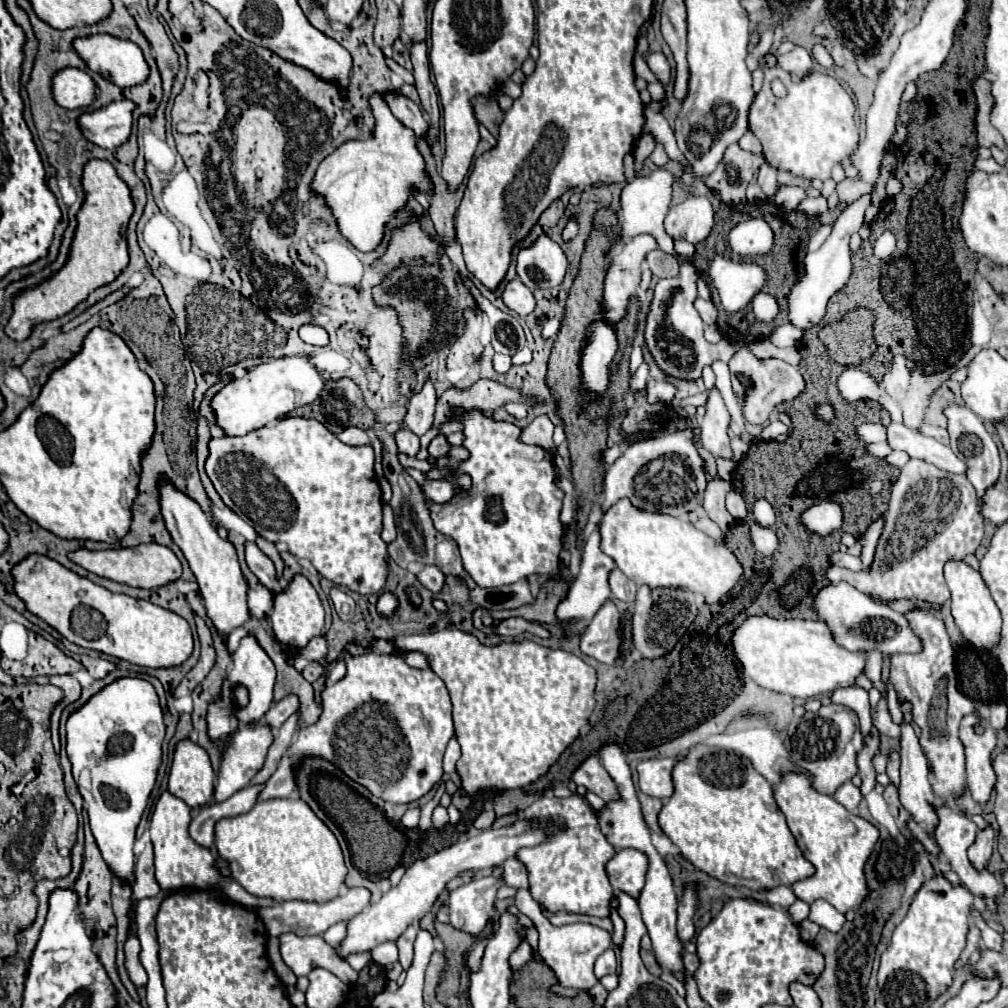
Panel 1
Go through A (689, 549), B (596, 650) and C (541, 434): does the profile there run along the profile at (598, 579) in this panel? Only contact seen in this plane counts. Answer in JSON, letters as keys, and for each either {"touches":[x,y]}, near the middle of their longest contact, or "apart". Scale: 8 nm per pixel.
{"A":{"touches":[603,550]},"B":{"touches":[599,608]},"C":"apart"}

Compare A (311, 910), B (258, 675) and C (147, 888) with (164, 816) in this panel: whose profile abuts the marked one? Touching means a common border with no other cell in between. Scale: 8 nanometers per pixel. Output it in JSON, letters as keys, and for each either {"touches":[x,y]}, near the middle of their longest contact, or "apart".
{"A":{"touches":[267,906]},"B":"apart","C":{"touches":[153,869]}}

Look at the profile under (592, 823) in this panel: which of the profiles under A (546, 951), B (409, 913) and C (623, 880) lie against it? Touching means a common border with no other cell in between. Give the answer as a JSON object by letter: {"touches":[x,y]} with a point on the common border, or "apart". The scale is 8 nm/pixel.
{"A":{"touches":[534,898]},"B":{"touches":[548,837]},"C":{"touches":[607,874]}}

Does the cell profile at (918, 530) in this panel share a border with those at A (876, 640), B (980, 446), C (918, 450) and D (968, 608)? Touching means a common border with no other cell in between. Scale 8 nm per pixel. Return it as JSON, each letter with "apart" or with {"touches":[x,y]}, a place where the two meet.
{"A":{"touches":[854,588]},"B":{"touches":[973,487]},"C":{"touches":[937,467]},"D":{"touches":[944,577]}}

